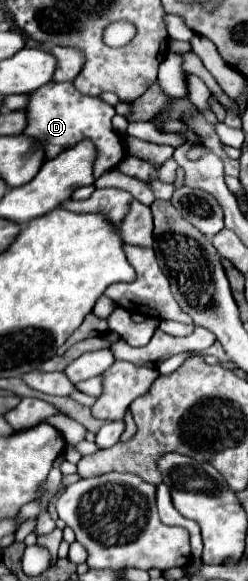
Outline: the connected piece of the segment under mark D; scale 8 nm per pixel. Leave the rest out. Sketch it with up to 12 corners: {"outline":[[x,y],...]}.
{"outline":[[72,83],[30,93],[26,135],[46,159],[92,139],[96,179],[124,159],[114,107]]}

